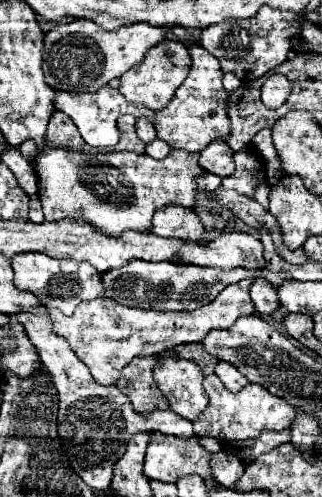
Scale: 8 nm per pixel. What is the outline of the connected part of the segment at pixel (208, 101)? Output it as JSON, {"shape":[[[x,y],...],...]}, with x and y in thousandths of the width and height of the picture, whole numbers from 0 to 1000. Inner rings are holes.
{"shape":[[[615,85],[596,93],[590,113],[596,137],[522,213],[503,217],[503,225],[484,225],[478,258],[491,278],[509,282],[534,302],[565,298],[584,306],[627,306],[658,282],[696,282],[702,266],[714,262],[702,233],[702,181],[689,177],[689,141],[677,117],[640,105]]]}

